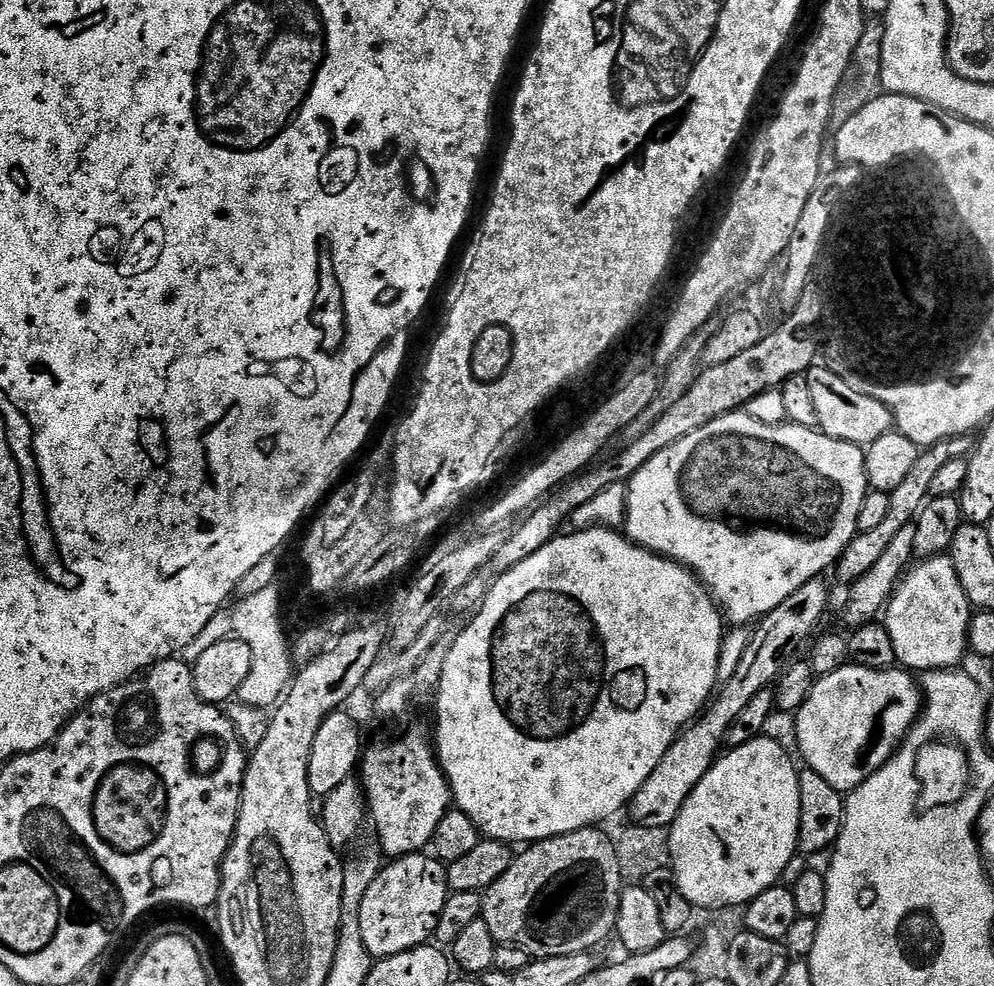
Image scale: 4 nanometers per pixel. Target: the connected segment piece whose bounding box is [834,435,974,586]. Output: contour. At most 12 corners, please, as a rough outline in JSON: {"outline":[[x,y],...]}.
{"outline":[[971,435],[931,445],[902,486],[886,518],[849,542],[834,573],[856,584],[917,519],[931,480],[973,451]]}

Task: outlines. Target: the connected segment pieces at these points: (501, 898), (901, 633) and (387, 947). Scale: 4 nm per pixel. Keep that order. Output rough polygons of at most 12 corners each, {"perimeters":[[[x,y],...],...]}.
{"perimeters":[[[599,827],[537,840],[483,893],[497,945],[592,952],[616,930]],[[951,555],[899,581],[882,620],[916,674],[955,669],[974,609]],[[435,855],[393,859],[361,906],[373,958],[429,943],[448,904]]]}

